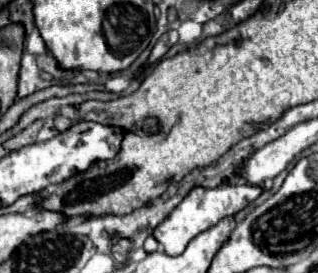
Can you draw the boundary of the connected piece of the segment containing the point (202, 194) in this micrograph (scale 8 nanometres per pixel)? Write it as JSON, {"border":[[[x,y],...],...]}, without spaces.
{"border":[[[223,185],[223,187],[215,187],[215,189],[199,189],[199,187],[195,187],[173,209],[173,213],[153,231],[153,237],[161,243],[161,247],[163,247],[163,251],[167,255],[179,255],[179,253],[183,253],[183,249],[187,247],[187,243],[193,237],[197,237],[201,231],[207,231],[209,227],[213,227],[221,219],[237,215],[241,209],[247,207],[247,203],[255,201],[261,193],[263,193],[263,189],[253,187],[253,185]]]}

